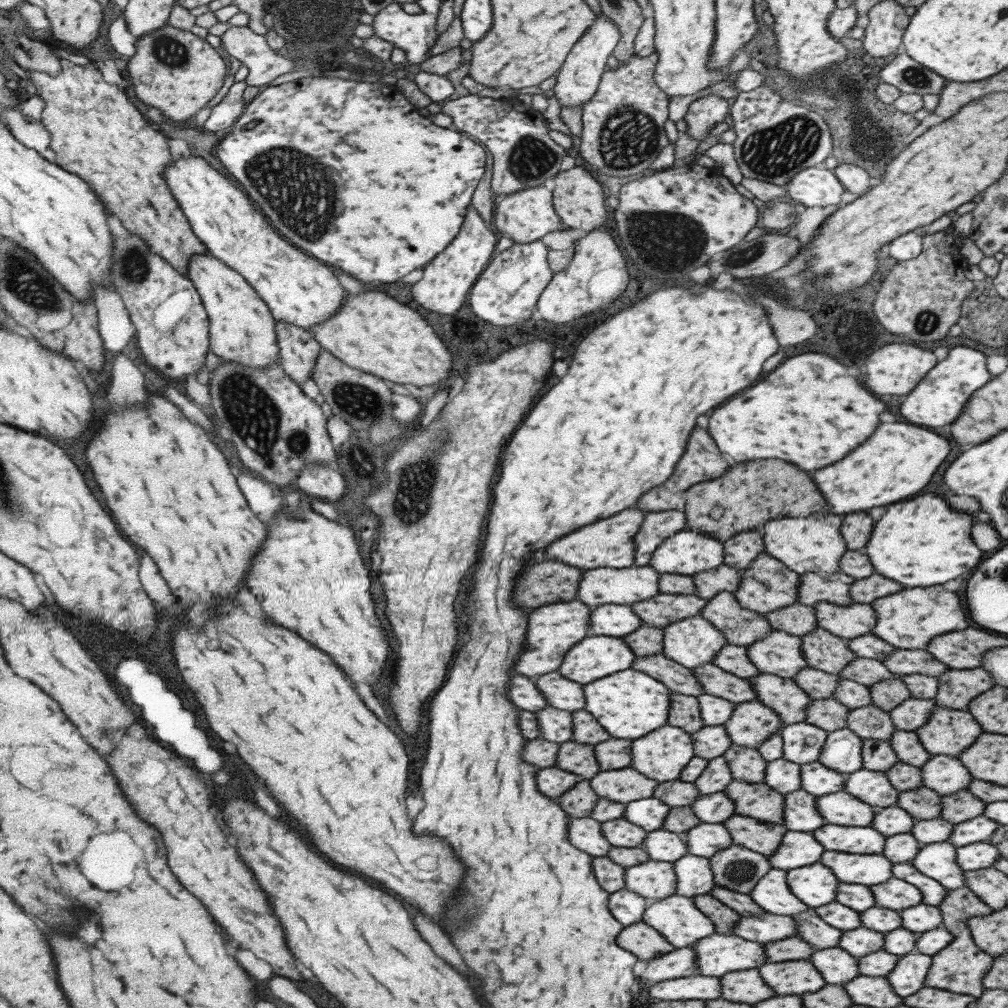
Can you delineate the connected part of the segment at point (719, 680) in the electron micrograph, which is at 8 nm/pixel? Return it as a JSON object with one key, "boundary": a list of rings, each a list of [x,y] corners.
{"boundary":[[[705,663],[690,668],[693,678],[699,682],[703,694],[724,698],[737,704],[745,701],[757,700],[753,686],[748,679],[739,678],[717,668],[713,663]]]}

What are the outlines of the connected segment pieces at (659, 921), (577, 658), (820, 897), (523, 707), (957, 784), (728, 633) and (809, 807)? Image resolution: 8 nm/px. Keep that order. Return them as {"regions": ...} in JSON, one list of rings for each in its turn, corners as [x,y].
{"regions":[[[[673,893],[667,898],[648,902],[645,912],[641,913],[641,921],[657,930],[674,948],[689,947],[695,941],[714,933],[713,922],[694,905],[690,898]]],[[[589,635],[583,637],[581,641],[573,646],[563,655],[561,666],[557,667],[557,672],[577,684],[587,684],[598,678],[603,678],[625,669],[631,668],[635,656],[629,646],[619,637],[608,637],[605,635]]],[[[815,862],[812,865],[786,870],[785,882],[797,901],[814,910],[817,906],[834,901],[839,880],[831,874],[829,868]]],[[[513,674],[509,679],[509,689],[505,691],[505,696],[519,711],[534,713],[547,706],[547,702],[543,700],[545,696],[541,696],[534,680],[523,675]]],[[[932,754],[925,765],[921,765],[921,784],[939,795],[949,795],[967,790],[972,776],[957,757]]],[[[717,592],[706,602],[699,615],[725,636],[727,644],[746,647],[771,631],[763,615],[741,608],[731,592]]],[[[800,788],[783,795],[783,826],[786,830],[811,833],[825,824],[817,812],[815,797]]]]}

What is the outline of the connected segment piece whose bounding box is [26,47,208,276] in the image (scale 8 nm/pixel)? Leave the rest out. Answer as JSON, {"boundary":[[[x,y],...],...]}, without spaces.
{"boundary":[[[50,49],[59,60],[59,72],[50,76],[37,70],[27,70],[26,76],[43,102],[41,126],[49,132],[49,150],[53,150],[55,154],[54,163],[65,172],[80,177],[89,186],[89,190],[93,190],[94,195],[97,194],[108,213],[119,219],[123,228],[137,235],[141,241],[145,241],[149,251],[164,258],[181,275],[187,276],[189,257],[208,251],[193,234],[187,219],[169,192],[169,186],[164,183],[164,166],[173,163],[164,135],[147,125],[148,120],[143,120],[143,116],[115,84],[103,82],[101,73],[92,63],[77,65],[57,49]]]}

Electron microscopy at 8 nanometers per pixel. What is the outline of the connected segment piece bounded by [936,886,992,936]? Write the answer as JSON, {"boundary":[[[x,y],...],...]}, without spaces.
{"boundary":[[[963,886],[957,889],[947,889],[944,900],[936,906],[941,914],[940,928],[947,930],[949,934],[957,936],[961,924],[967,922],[971,916],[990,914],[992,912],[981,900]]]}

